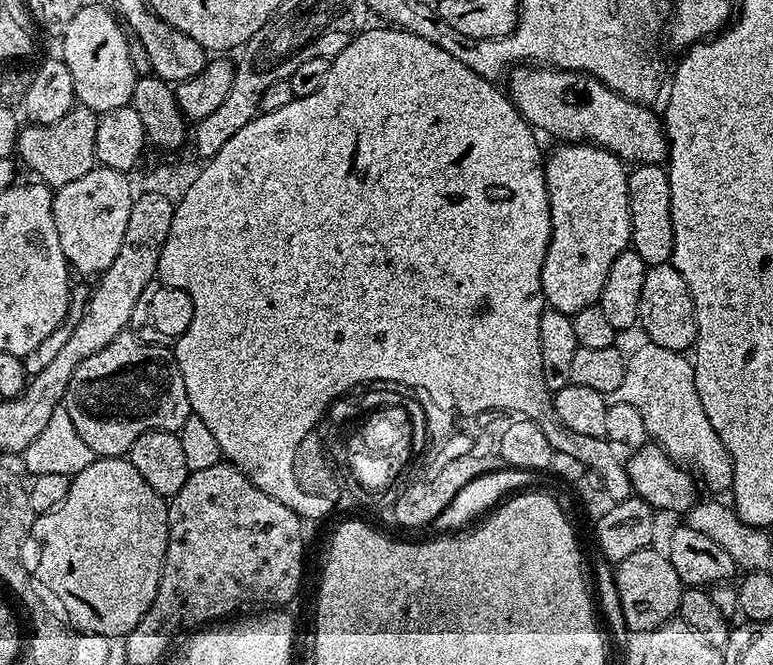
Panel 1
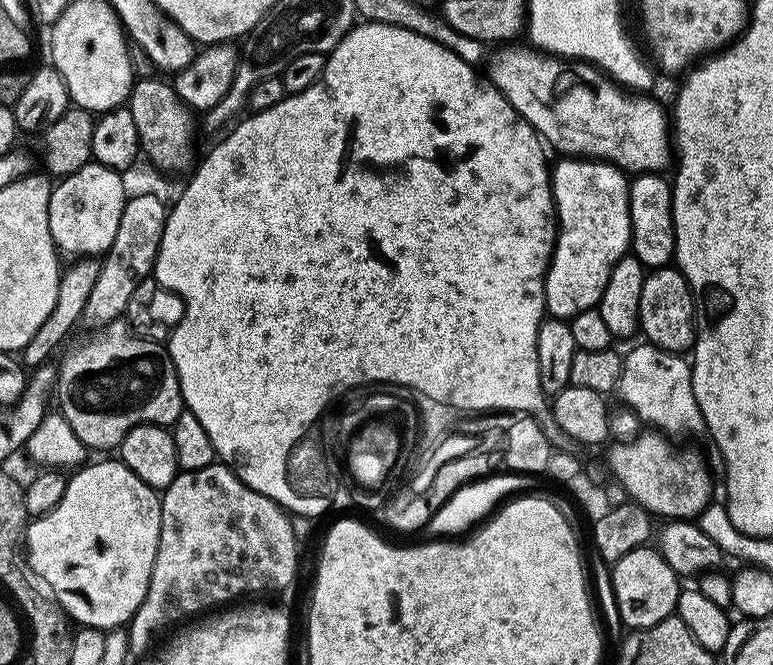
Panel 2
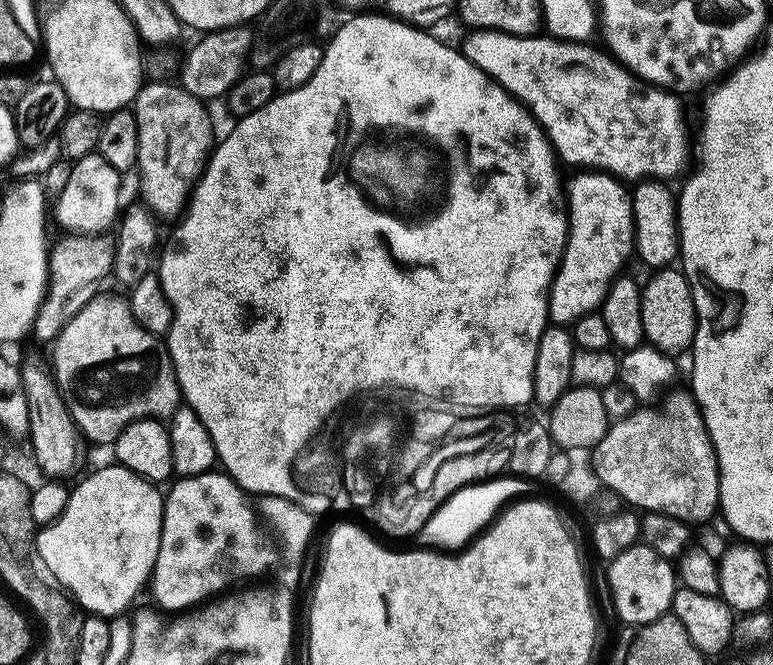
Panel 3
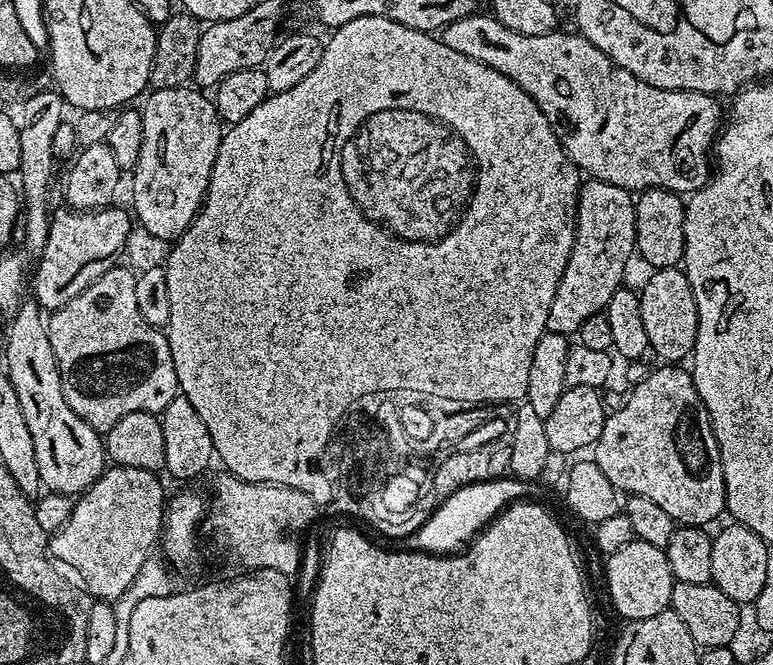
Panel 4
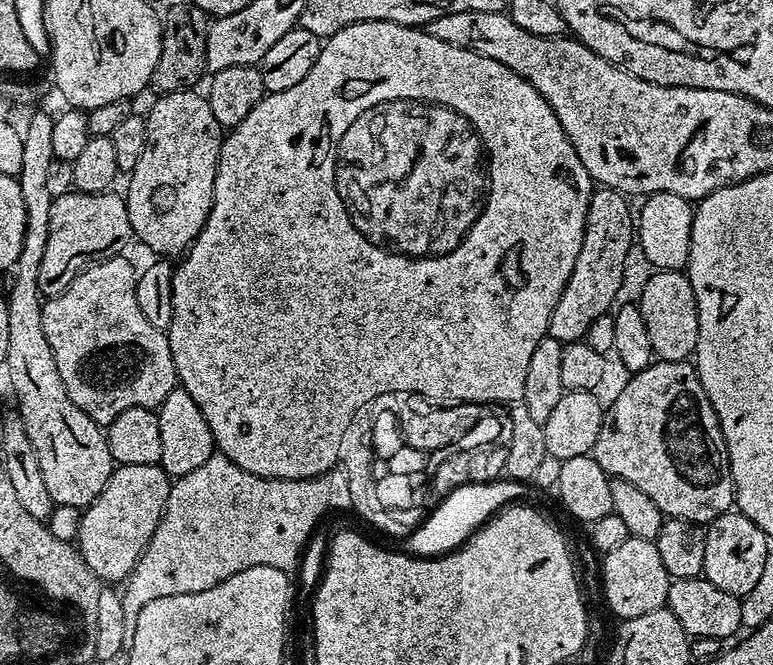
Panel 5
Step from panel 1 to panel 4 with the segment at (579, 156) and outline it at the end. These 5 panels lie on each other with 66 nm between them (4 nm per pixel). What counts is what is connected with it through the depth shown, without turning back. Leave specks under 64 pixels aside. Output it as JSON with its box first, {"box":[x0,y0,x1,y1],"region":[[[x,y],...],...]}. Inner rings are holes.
{"box":[547,179,636,337],"region":[[[589,179],[580,185],[580,200],[576,204],[576,237],[574,250],[570,250],[570,262],[566,262],[566,270],[562,274],[562,282],[558,282],[558,291],[554,294],[554,302],[550,302],[547,331],[557,332],[571,337],[579,333],[582,322],[594,314],[604,312],[610,298],[625,283],[624,267],[628,259],[636,252],[636,202],[633,193],[622,186],[614,186],[610,182]]]}

